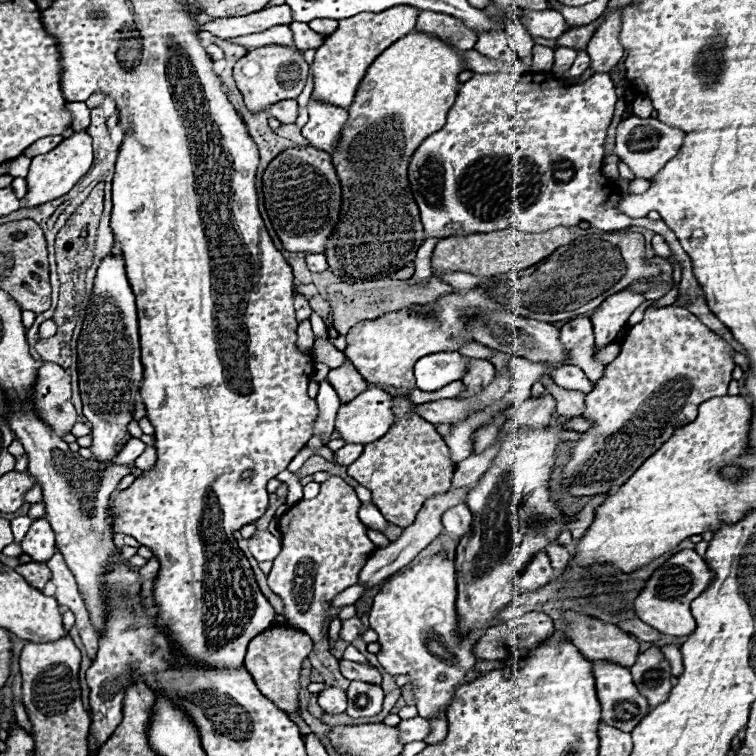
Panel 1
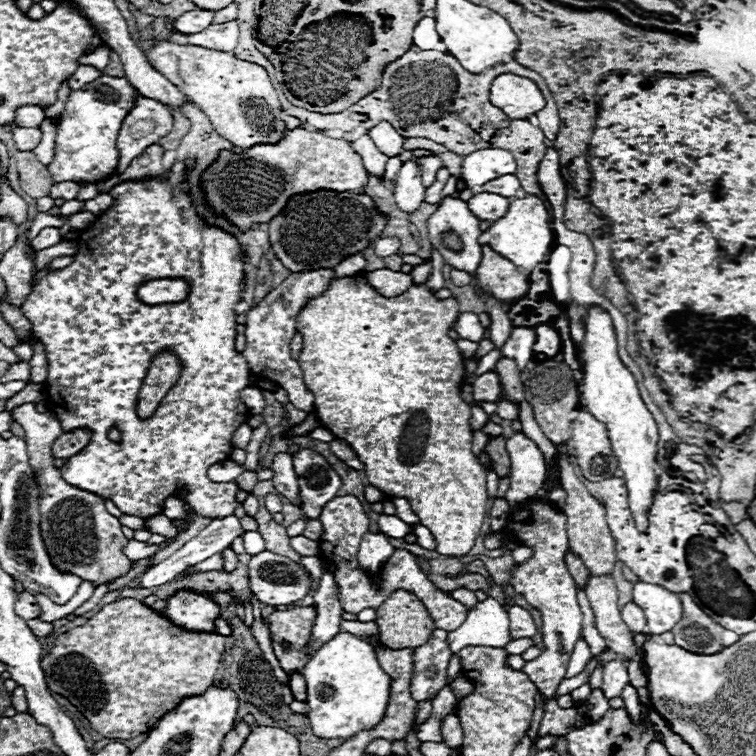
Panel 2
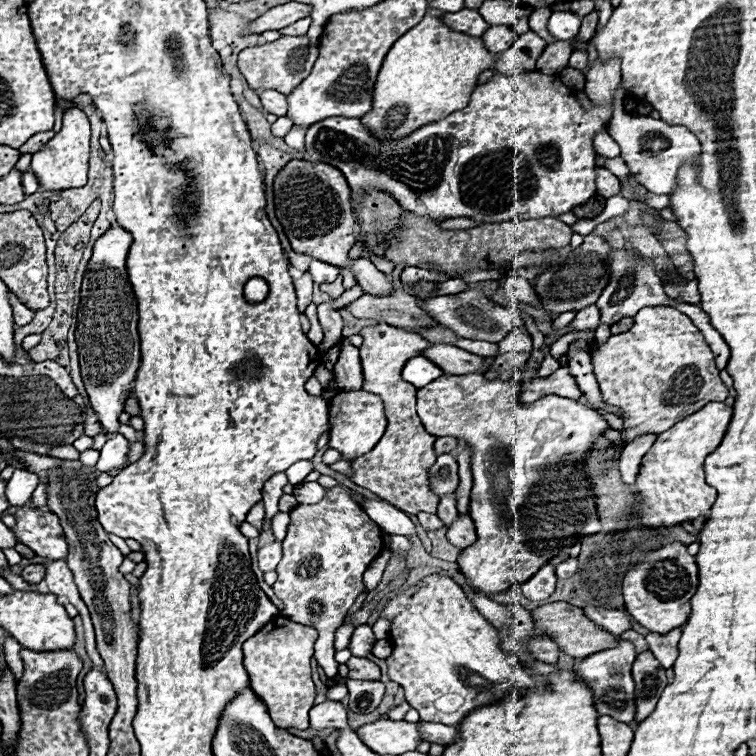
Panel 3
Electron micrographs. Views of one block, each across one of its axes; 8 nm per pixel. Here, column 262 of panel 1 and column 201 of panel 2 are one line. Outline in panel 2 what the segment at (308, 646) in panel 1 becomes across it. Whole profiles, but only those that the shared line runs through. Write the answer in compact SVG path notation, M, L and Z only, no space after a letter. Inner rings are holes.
M122 598L106 604L84 626L60 634L50 654L42 658L42 668L48 688L68 698L98 734L104 738L136 738L150 732L156 722L172 712L184 698L204 694L214 684L214 674L224 652L224 640L224 636L214 632L202 634L184 630L146 604L134 598Z

